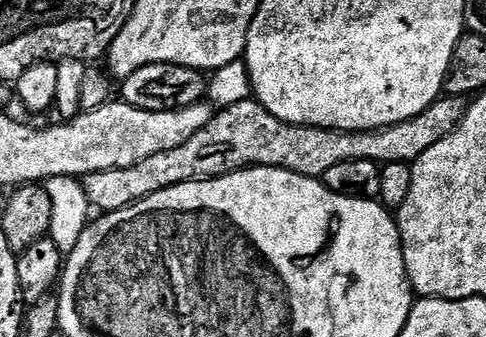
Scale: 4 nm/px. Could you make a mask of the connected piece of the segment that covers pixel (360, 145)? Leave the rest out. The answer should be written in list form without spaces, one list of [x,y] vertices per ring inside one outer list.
[[[442,95],[431,103],[431,107],[427,107],[427,111],[423,111],[403,123],[388,125],[385,129],[368,129],[362,133],[345,133],[342,129],[311,125],[289,125],[286,121],[281,121],[275,115],[271,115],[271,111],[262,107],[260,101],[250,99],[243,103],[224,106],[202,129],[195,131],[195,135],[191,135],[191,139],[187,139],[185,143],[179,143],[179,147],[171,147],[171,151],[159,151],[131,167],[119,167],[118,169],[88,173],[83,179],[83,184],[90,206],[94,210],[101,209],[97,211],[106,214],[125,209],[128,205],[147,199],[167,187],[175,187],[179,183],[222,177],[228,173],[238,173],[241,169],[259,165],[290,169],[303,174],[305,177],[321,179],[324,178],[327,170],[335,167],[335,163],[347,163],[351,159],[367,159],[378,163],[388,163],[390,161],[408,161],[412,163],[416,161],[419,155],[423,155],[423,151],[435,147],[435,143],[439,143],[439,139],[443,139],[457,130],[457,124],[465,118],[466,108],[466,98]]]

